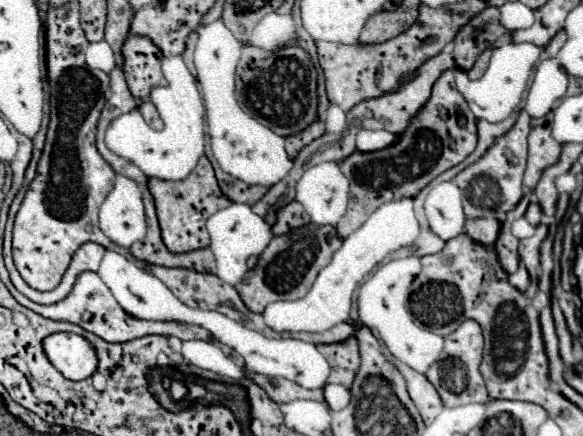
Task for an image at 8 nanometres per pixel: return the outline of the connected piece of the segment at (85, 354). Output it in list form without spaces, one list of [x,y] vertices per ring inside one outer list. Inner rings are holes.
[[[52,333],[44,337],[42,349],[48,361],[70,381],[82,381],[96,371],[94,347],[76,333]]]

